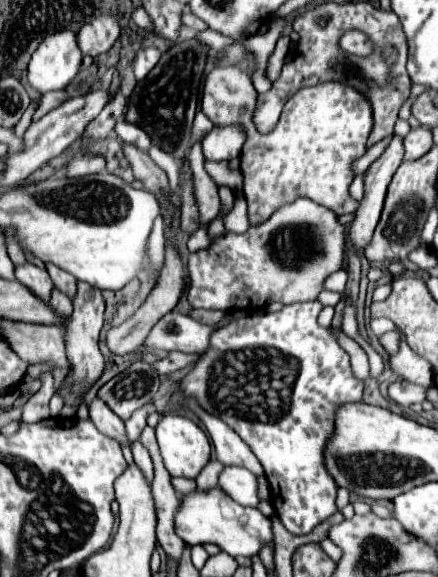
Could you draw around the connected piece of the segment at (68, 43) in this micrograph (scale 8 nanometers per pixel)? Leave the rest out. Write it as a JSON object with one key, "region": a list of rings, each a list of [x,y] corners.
{"region":[[[58,30],[46,36],[32,54],[28,66],[28,82],[38,94],[50,90],[66,90],[78,76],[82,66],[82,52],[78,48],[76,32]]]}

